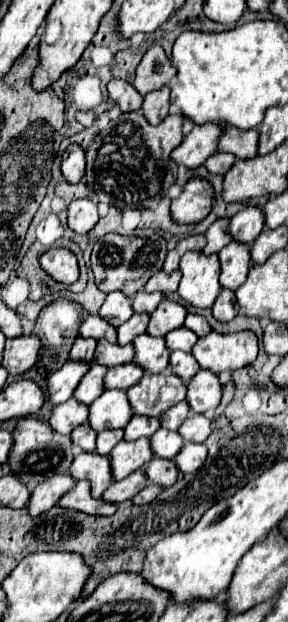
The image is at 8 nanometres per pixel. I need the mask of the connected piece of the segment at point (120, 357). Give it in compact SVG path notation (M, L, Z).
M98 341L96 351L94 351L94 363L104 365L104 367L116 367L130 363L134 357L134 347L132 345L110 345L106 341Z

